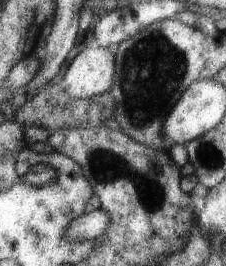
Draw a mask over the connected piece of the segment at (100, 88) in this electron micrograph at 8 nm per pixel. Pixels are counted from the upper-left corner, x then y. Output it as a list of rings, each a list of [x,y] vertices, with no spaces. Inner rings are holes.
[[[93,43],[84,49],[73,61],[60,86],[73,98],[95,98],[109,93],[116,82],[116,54],[105,47],[95,47]]]

